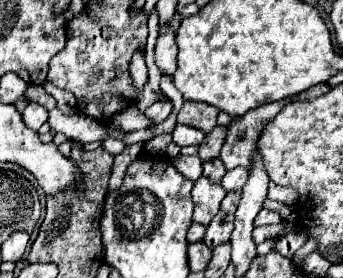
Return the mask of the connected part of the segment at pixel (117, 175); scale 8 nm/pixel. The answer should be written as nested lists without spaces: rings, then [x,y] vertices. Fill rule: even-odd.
[[[134,144],[124,148],[124,152],[120,152],[118,156],[114,156],[114,164],[112,164],[112,176],[108,182],[108,192],[114,192],[122,180],[124,180],[124,172],[128,170],[128,164],[132,164],[134,158],[138,158],[142,152],[142,144]]]

